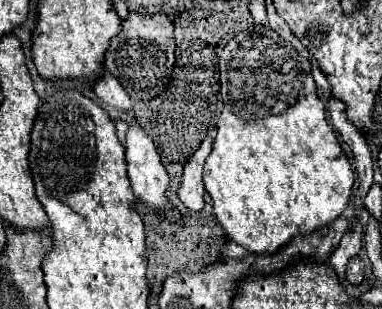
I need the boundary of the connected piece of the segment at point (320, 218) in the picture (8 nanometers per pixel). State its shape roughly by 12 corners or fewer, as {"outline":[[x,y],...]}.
{"outline":[[269,26],[225,44],[203,184],[225,234],[279,250],[355,176],[311,62]]}

